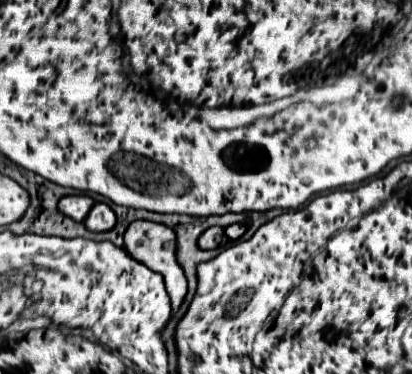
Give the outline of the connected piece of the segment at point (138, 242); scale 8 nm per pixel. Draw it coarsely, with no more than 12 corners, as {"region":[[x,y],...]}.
{"region":[[133,221],[125,249],[165,277],[173,311],[187,295],[175,231]]}

